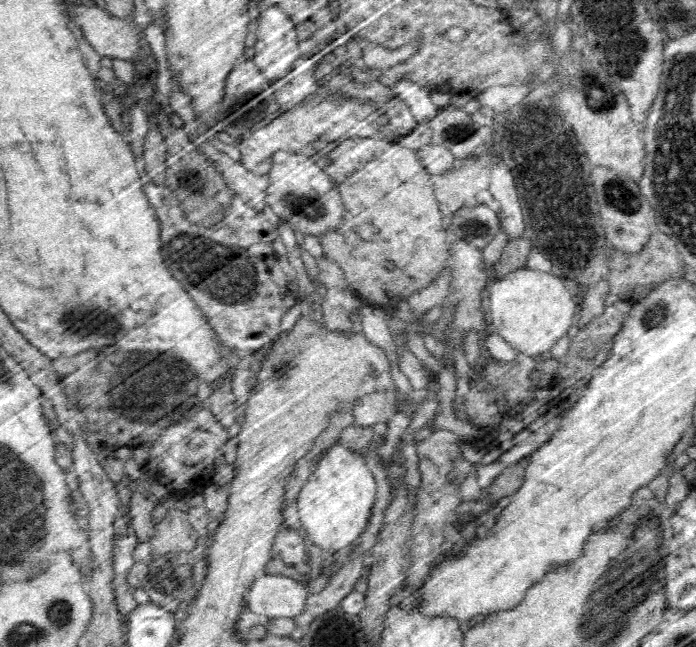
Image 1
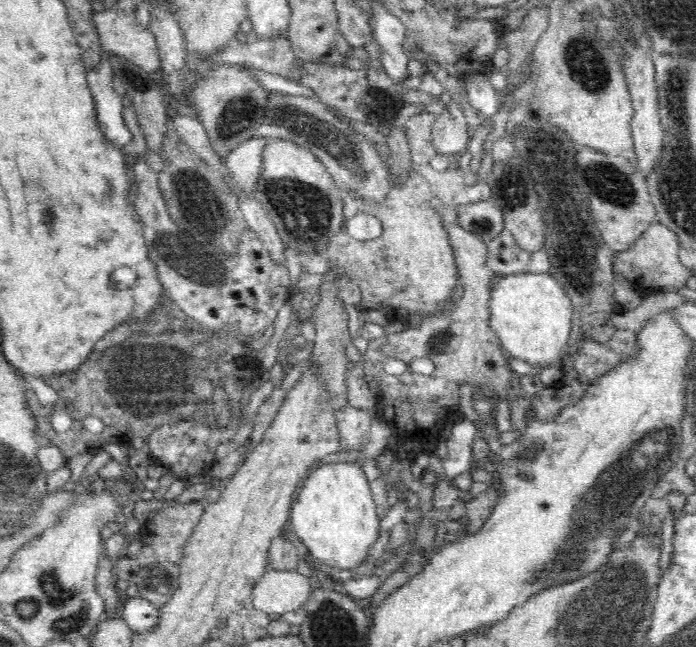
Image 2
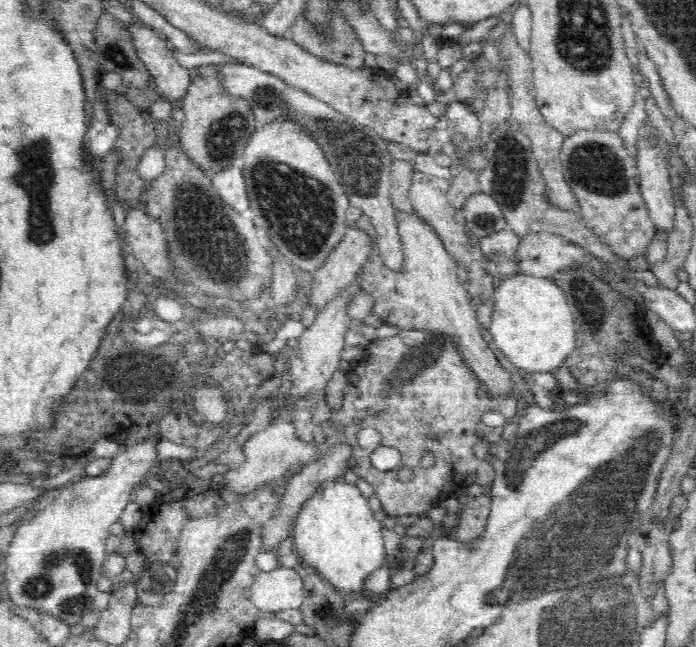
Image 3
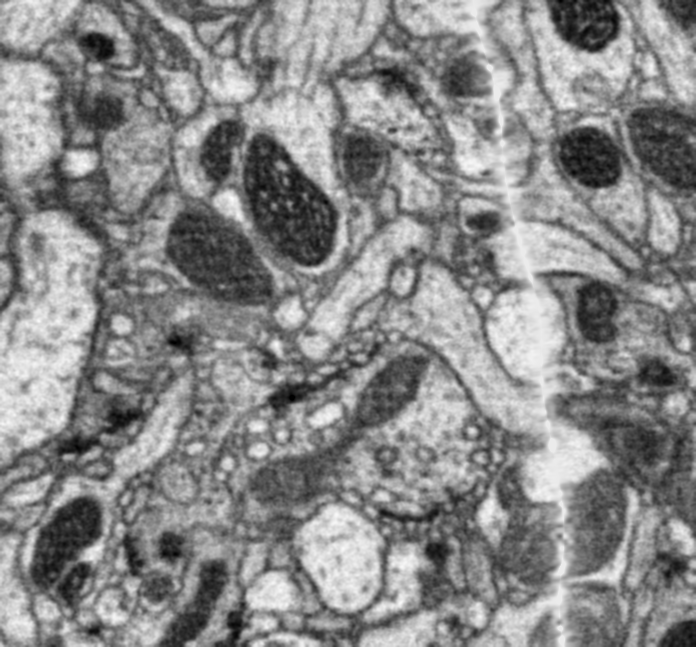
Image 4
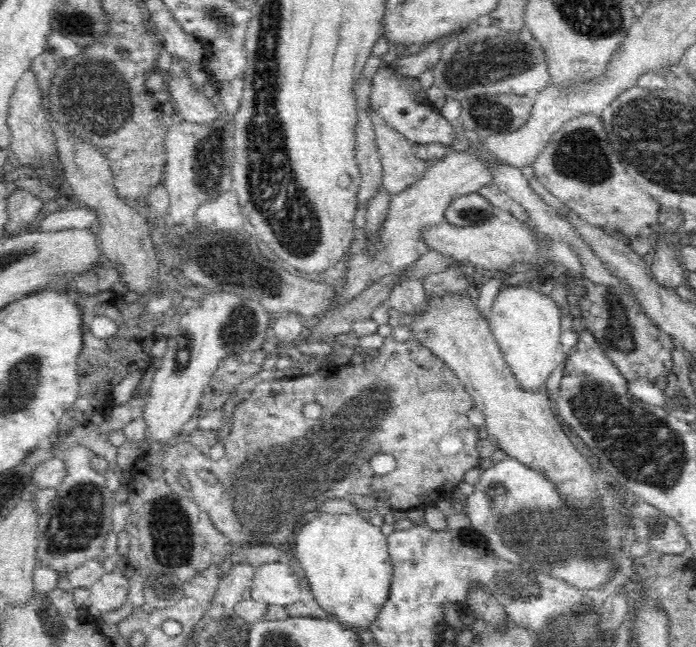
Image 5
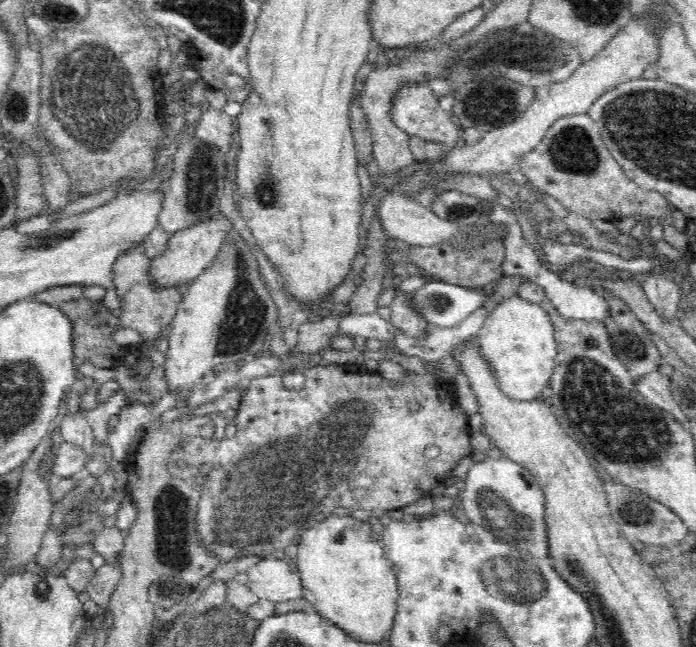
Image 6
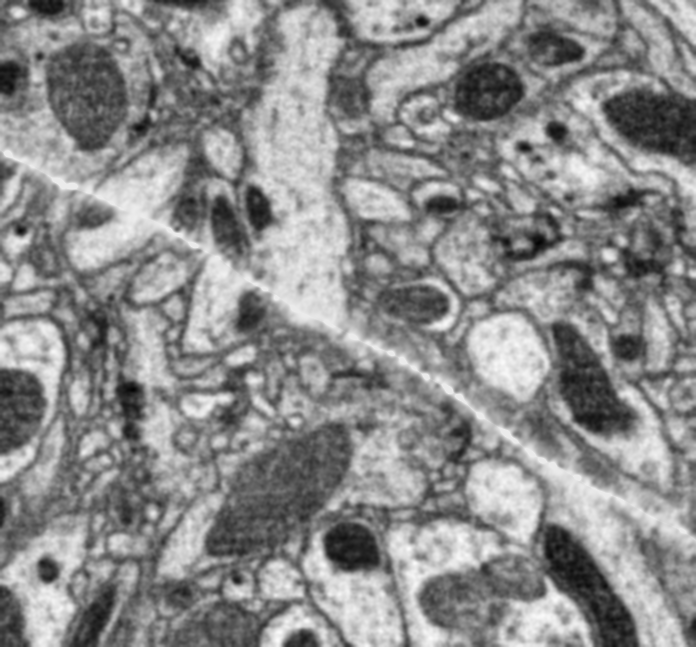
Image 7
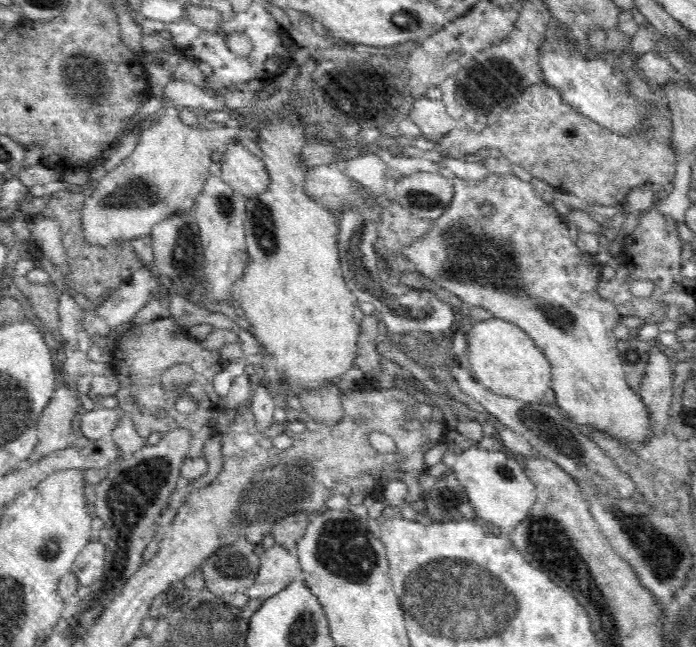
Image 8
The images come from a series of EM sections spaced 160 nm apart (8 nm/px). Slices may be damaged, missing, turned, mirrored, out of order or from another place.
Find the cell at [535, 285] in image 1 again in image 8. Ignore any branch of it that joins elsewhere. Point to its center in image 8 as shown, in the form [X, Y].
[501, 356]

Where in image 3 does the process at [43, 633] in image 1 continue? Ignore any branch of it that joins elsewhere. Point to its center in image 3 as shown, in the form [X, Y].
[53, 565]

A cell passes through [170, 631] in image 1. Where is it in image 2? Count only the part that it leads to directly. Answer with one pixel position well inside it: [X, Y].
[140, 616]

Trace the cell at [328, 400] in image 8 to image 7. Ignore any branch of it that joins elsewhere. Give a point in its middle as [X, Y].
[315, 376]

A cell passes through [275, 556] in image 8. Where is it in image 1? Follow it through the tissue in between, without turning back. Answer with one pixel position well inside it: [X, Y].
[273, 597]

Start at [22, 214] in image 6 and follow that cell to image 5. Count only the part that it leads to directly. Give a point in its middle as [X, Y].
[23, 207]

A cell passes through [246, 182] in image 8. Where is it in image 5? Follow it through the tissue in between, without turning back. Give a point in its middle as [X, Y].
[191, 105]

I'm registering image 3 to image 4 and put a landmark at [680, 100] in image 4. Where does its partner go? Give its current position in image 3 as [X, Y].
[681, 104]

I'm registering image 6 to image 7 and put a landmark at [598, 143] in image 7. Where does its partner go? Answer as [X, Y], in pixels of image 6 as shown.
[602, 146]

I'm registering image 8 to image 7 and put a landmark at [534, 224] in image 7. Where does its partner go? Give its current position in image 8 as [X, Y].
[538, 227]

